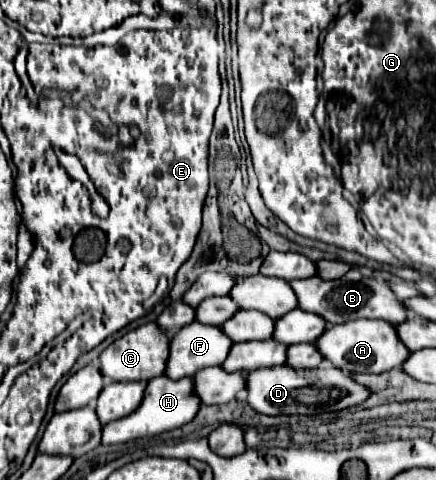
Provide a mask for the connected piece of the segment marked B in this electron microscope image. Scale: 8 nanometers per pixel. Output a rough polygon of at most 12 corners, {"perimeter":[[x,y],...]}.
{"perimeter":[[358,269],[336,281],[290,283],[328,327],[354,319],[402,323],[404,303]]}

